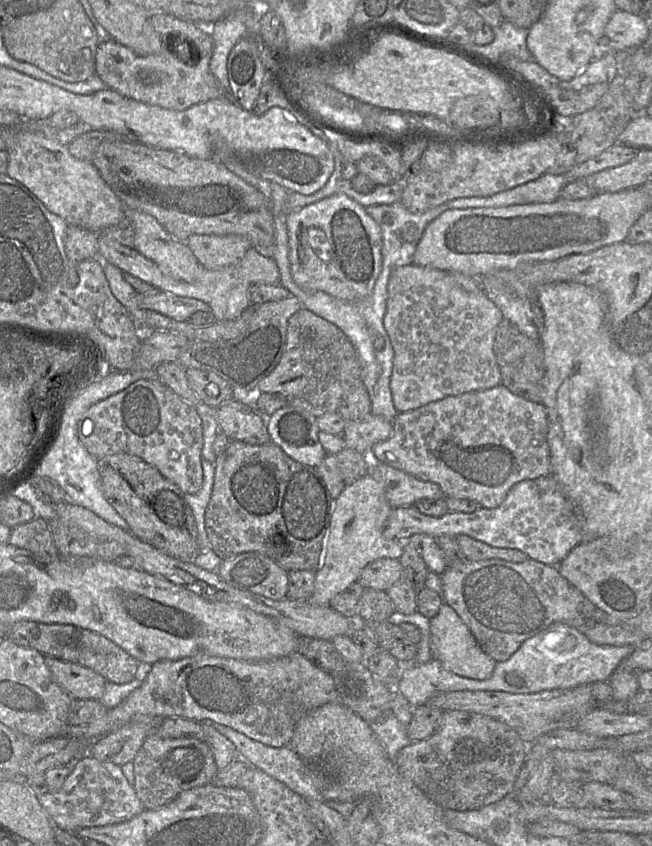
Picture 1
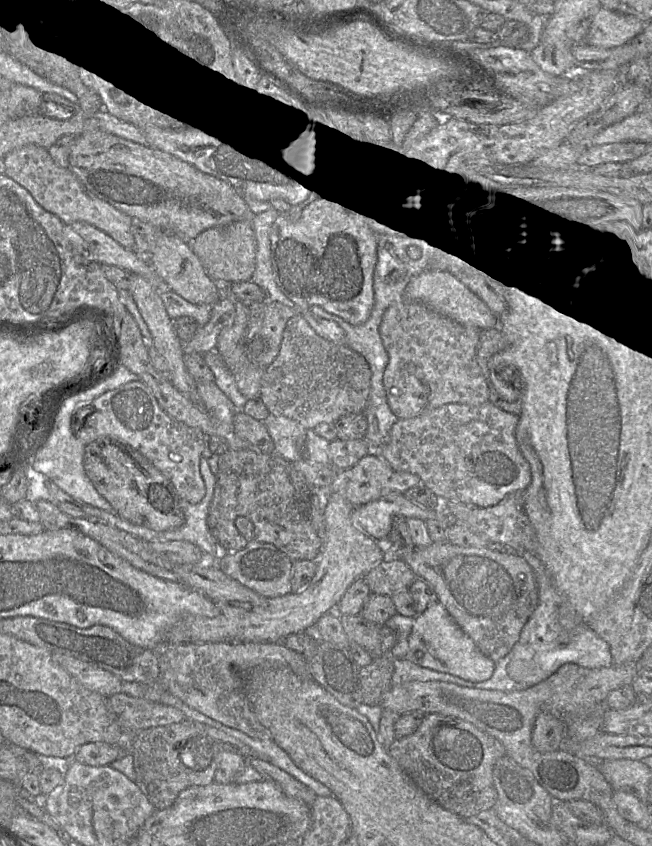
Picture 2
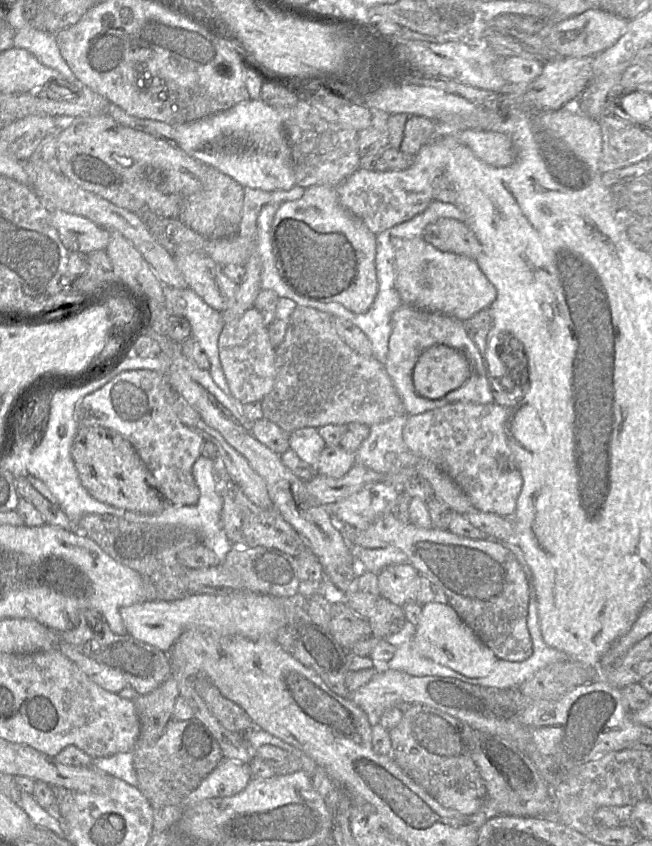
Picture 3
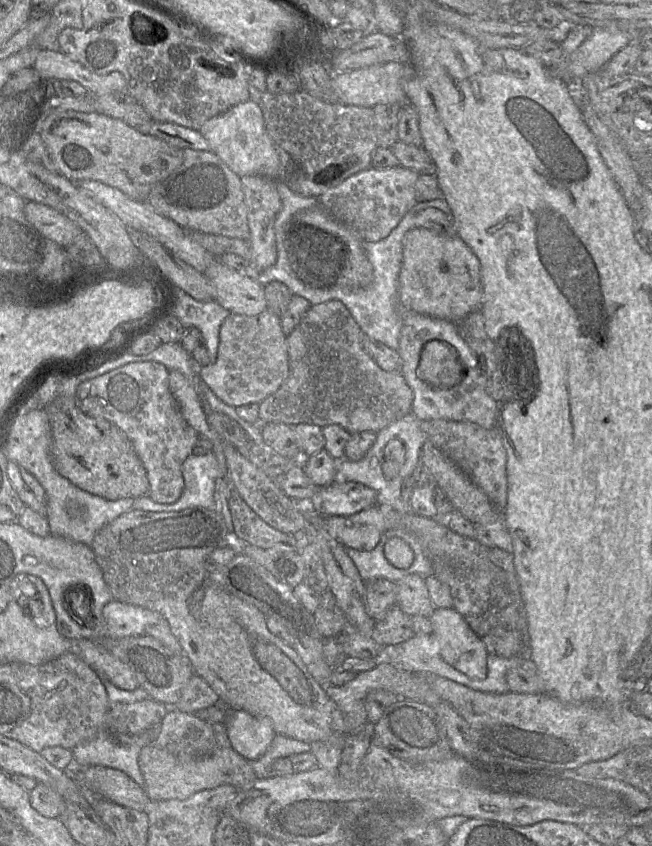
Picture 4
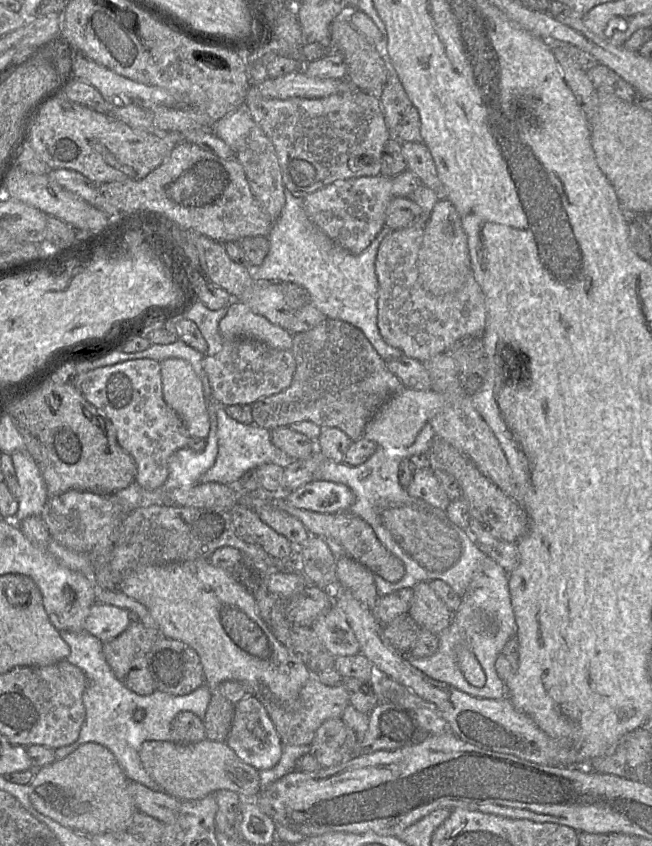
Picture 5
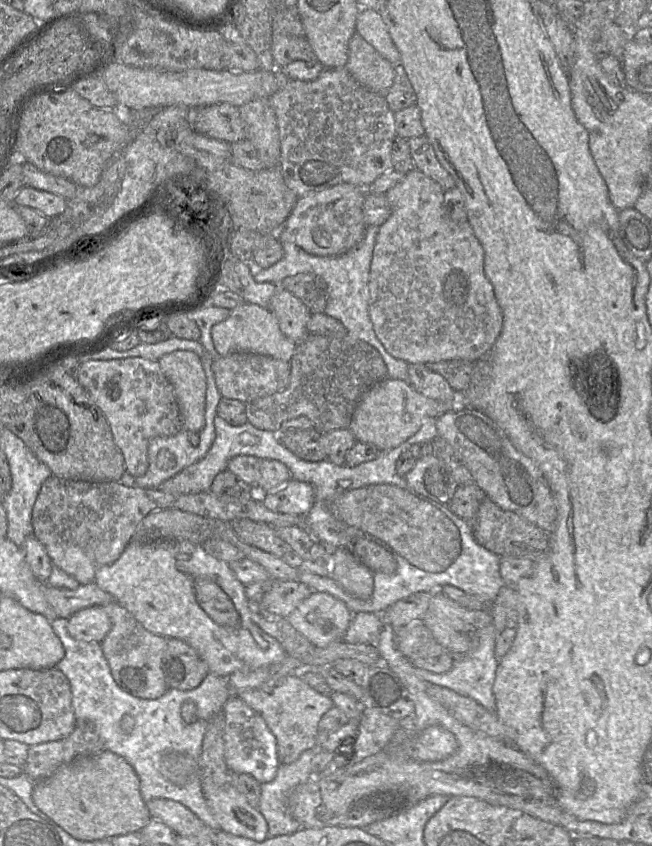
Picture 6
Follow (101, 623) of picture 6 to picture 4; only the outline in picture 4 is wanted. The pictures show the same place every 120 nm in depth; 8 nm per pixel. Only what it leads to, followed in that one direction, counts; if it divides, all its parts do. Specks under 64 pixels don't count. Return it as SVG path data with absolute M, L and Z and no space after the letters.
M114 599L104 606L102 614L107 635L113 638L145 635L148 626L164 618L154 610Z

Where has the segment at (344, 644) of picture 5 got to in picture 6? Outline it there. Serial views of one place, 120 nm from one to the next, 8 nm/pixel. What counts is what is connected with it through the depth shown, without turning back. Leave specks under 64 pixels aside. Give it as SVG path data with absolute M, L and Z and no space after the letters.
M313 591L286 619L316 648L324 648L342 640L352 616L342 601Z

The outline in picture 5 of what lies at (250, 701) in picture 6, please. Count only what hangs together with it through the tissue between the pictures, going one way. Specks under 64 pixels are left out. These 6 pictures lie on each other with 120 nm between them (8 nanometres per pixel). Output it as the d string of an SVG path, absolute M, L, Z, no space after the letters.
M310 678L301 688L298 698L289 705L264 704L283 745L309 745L317 729L326 720L342 718L345 708L350 705L346 687L340 683L335 686L326 686L316 678Z

